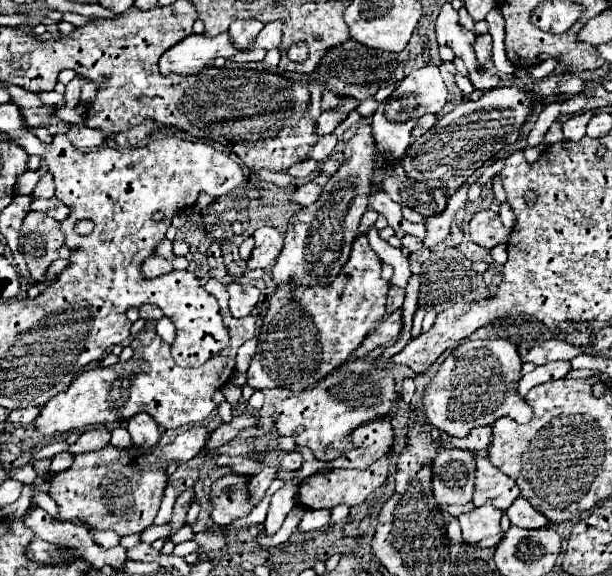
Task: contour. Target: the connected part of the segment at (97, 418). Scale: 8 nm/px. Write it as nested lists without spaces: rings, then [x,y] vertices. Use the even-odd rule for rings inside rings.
[[[211,278],[205,284],[205,290],[211,292],[219,306],[223,324],[229,332],[229,346],[207,360],[199,368],[181,368],[171,358],[169,344],[155,334],[155,330],[143,330],[139,332],[131,346],[135,350],[135,356],[127,362],[117,362],[111,368],[93,368],[81,372],[67,392],[61,392],[61,396],[55,396],[41,408],[41,414],[33,422],[33,426],[43,436],[55,436],[65,434],[75,428],[87,428],[95,424],[111,424],[111,422],[125,422],[137,412],[147,412],[153,416],[153,420],[163,428],[181,428],[181,426],[193,426],[203,422],[217,404],[211,400],[213,392],[219,390],[223,384],[229,382],[231,374],[235,372],[235,352],[237,348],[254,338],[256,325],[253,316],[233,318],[227,308],[229,294],[221,292],[221,282]],[[151,358],[151,362],[149,362]]]

